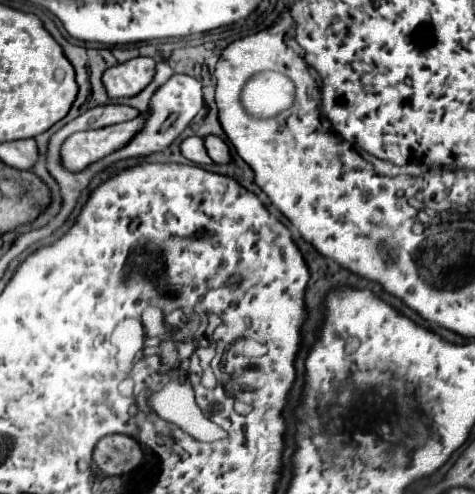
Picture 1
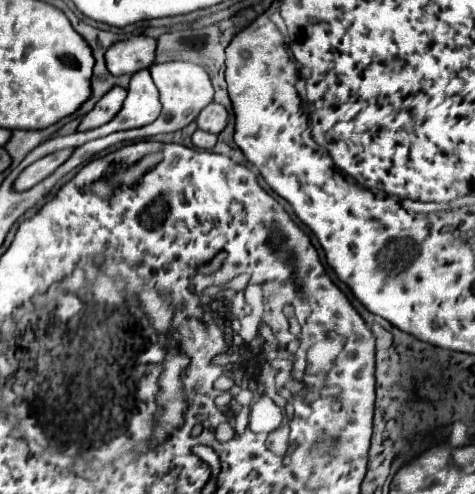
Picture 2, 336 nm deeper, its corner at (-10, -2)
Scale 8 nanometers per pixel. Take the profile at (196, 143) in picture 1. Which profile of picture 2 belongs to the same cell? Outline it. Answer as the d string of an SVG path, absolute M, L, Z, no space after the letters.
M196 130L192 134L192 144L200 150L210 150L214 144L216 144L216 134L210 134L210 132L204 132L204 130Z

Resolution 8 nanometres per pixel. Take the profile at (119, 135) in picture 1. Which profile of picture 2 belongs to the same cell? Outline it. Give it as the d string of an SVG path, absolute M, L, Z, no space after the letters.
M64 148L64 150L58 150L54 154L48 154L40 160L36 160L34 164L30 164L20 176L18 180L14 182L14 188L16 190L30 190L34 188L36 184L40 184L40 180L44 180L48 174L52 174L60 164L64 164L64 160L68 160L68 156L72 156L74 148Z

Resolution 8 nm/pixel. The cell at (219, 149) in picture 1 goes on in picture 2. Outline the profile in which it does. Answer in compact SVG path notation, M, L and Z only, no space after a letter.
M212 102L212 104L208 104L208 106L200 112L200 116L196 118L196 122L198 122L198 128L200 128L200 130L212 132L212 134L220 134L220 132L226 128L226 118L228 118L226 108L224 108L222 104Z

